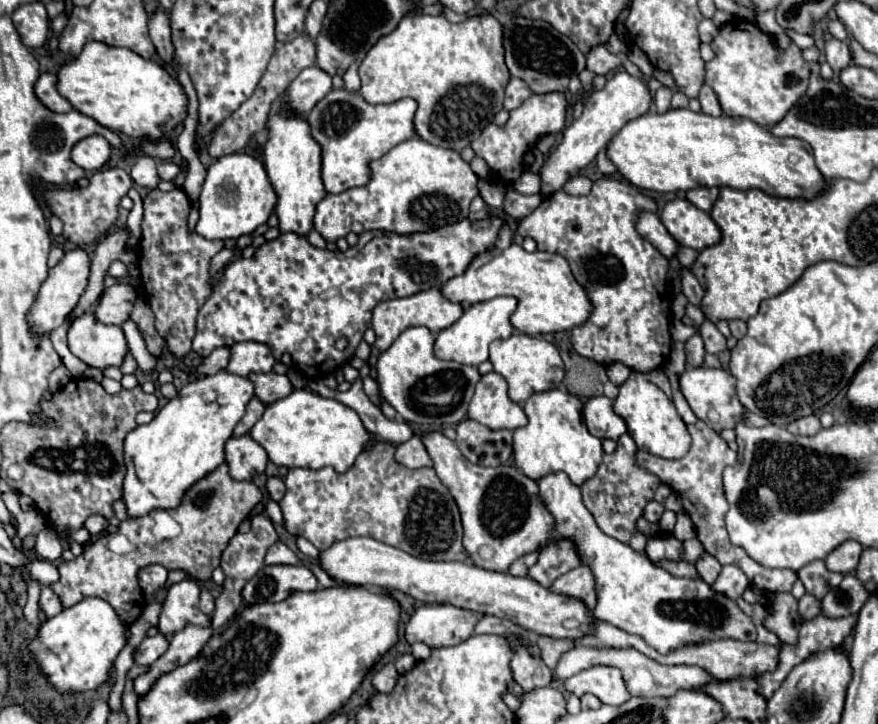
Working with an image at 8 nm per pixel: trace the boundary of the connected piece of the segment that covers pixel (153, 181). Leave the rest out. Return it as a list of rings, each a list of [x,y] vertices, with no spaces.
[[[137,155],[135,157],[135,163],[133,163],[133,169],[131,169],[131,177],[133,177],[133,181],[137,185],[155,189],[157,183],[159,183],[155,159],[153,157],[147,157],[147,155]]]

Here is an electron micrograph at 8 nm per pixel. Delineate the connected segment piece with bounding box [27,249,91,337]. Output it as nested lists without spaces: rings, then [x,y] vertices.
[[[73,249],[73,251],[67,251],[65,257],[61,259],[61,263],[49,271],[47,281],[41,285],[41,291],[39,291],[33,307],[27,313],[27,323],[29,323],[29,329],[33,335],[37,335],[37,337],[51,335],[51,331],[57,329],[65,321],[65,317],[75,309],[79,297],[83,295],[83,291],[87,287],[89,265],[91,265],[89,255],[83,249]]]

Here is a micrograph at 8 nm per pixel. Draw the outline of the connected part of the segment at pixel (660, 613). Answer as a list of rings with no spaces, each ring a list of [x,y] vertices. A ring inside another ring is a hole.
[[[551,473],[543,477],[539,481],[539,489],[547,511],[555,519],[553,533],[545,543],[541,543],[541,549],[553,539],[573,541],[581,563],[587,565],[595,577],[595,619],[607,621],[631,635],[639,635],[659,653],[669,653],[673,649],[679,649],[681,645],[691,645],[693,641],[757,639],[757,631],[751,617],[747,617],[735,601],[729,601],[729,597],[713,593],[713,589],[709,589],[703,579],[689,581],[673,577],[629,545],[605,535],[593,521],[589,509],[583,505],[579,487],[573,485],[565,473]]]

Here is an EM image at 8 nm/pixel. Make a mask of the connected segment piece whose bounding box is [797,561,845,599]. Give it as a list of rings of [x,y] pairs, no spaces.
[[[813,561],[797,571],[797,577],[803,581],[805,591],[817,599],[823,599],[833,587],[837,587],[845,575],[833,573],[825,567],[823,561]]]

